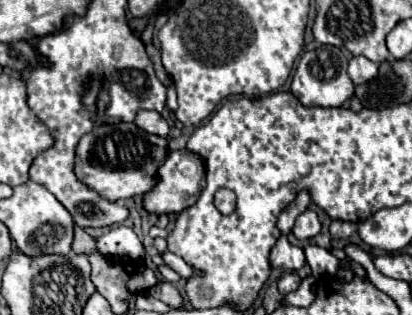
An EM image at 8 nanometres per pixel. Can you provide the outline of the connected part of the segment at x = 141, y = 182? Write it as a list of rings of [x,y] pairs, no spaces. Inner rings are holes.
[[[133,122],[95,124],[87,132],[75,150],[75,176],[101,198],[117,202],[131,196],[143,196],[155,184],[155,168],[167,158],[167,140],[149,132],[143,132]]]

